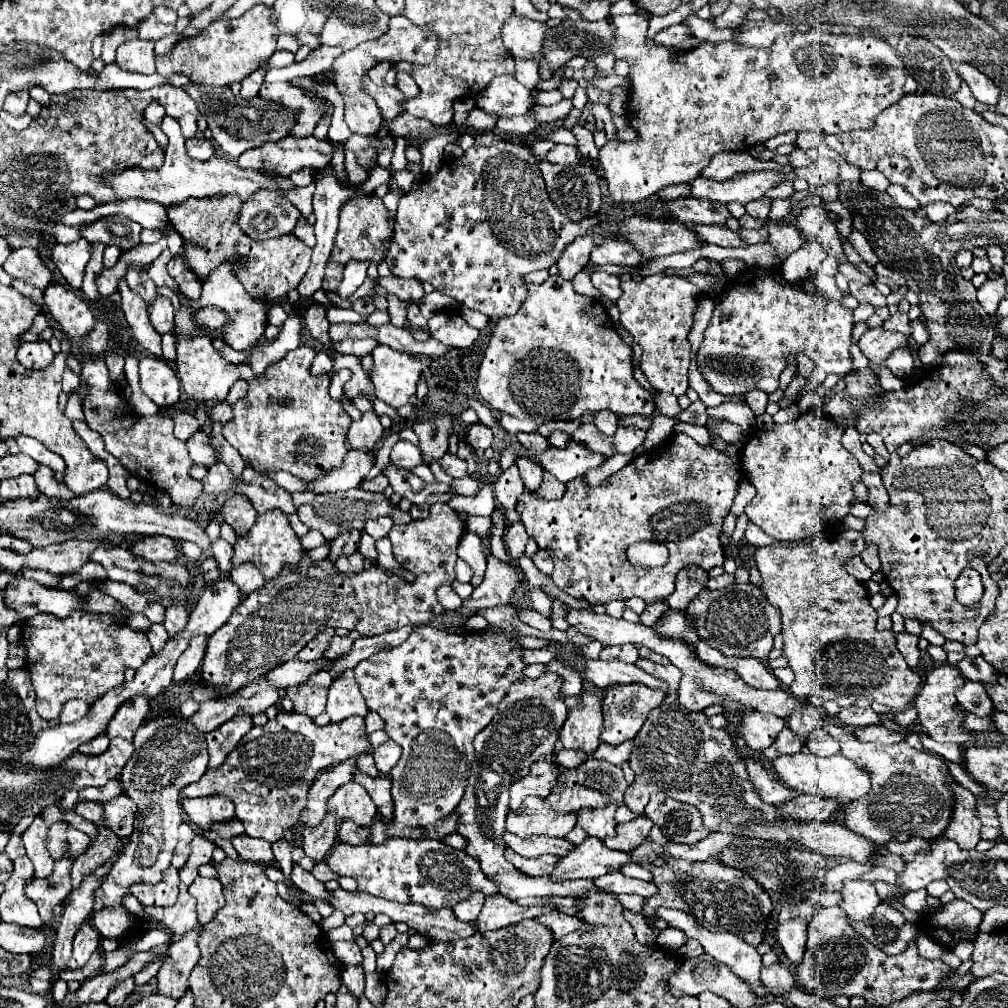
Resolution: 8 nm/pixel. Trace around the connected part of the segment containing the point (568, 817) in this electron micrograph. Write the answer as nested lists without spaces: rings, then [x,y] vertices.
[[[526,798],[526,810],[520,814],[508,814],[506,830],[518,834],[520,838],[532,834],[546,834],[562,838],[572,830],[576,812],[556,812],[546,802],[546,798]]]

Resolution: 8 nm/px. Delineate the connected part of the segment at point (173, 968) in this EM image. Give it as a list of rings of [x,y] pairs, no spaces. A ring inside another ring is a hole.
[[[194,928],[182,938],[168,944],[168,956],[158,972],[158,992],[180,998],[188,986],[188,974],[198,964],[198,934],[202,928]]]

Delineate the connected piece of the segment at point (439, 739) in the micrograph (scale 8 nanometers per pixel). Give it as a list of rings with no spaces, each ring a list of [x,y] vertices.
[[[422,626],[422,630],[414,630],[414,634],[410,634],[410,638],[406,642],[402,642],[402,646],[396,646],[394,650],[382,650],[382,654],[374,654],[374,658],[366,658],[362,660],[356,668],[354,668],[354,676],[356,676],[356,682],[360,686],[360,692],[368,704],[370,710],[378,712],[380,718],[386,722],[386,728],[384,732],[402,746],[402,758],[398,760],[398,764],[392,768],[390,776],[392,776],[392,796],[394,796],[394,820],[390,822],[390,828],[386,830],[388,836],[396,836],[396,838],[418,838],[420,836],[420,826],[428,826],[428,824],[434,824],[438,822],[440,818],[444,818],[446,814],[454,812],[458,802],[462,800],[464,796],[464,790],[466,790],[466,782],[468,782],[468,774],[470,774],[470,762],[474,762],[474,738],[480,730],[484,730],[494,714],[498,712],[498,702],[502,702],[502,698],[506,696],[506,690],[516,684],[516,682],[522,682],[526,680],[524,676],[524,668],[528,666],[524,662],[524,656],[522,656],[522,644],[518,642],[518,632],[506,632],[502,626],[488,626],[484,632],[468,632],[468,634],[446,634],[442,630],[430,630],[430,626]]]

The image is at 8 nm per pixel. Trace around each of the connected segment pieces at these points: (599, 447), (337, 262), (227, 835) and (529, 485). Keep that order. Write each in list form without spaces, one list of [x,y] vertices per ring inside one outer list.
[[[582,424],[574,434],[572,438],[576,442],[580,442],[582,446],[586,446],[590,452],[594,454],[602,454],[606,458],[612,458],[616,456],[614,452],[614,444],[612,444],[612,436],[606,436],[604,432],[600,432],[596,428],[596,424]]]
[[[376,196],[354,198],[352,202],[346,202],[340,208],[340,226],[338,226],[334,248],[332,248],[328,266],[326,266],[322,290],[334,292],[338,288],[338,282],[342,282],[342,270],[344,270],[346,262],[350,262],[350,260],[372,260],[372,262],[378,262],[382,258],[382,242],[386,238],[392,238],[394,226],[396,224],[394,224],[392,216],[384,208],[382,200],[376,198]]]
[[[234,816],[232,820],[228,822],[218,822],[210,828],[198,828],[198,834],[208,838],[208,840],[218,840],[218,838],[224,838],[224,840],[230,840],[230,838],[236,838],[236,836],[242,836],[244,834],[244,826],[242,822],[238,822],[238,818]]]
[[[518,458],[516,466],[520,468],[526,492],[534,494],[534,490],[538,490],[538,486],[542,484],[542,468],[536,462],[530,462],[530,458]]]

